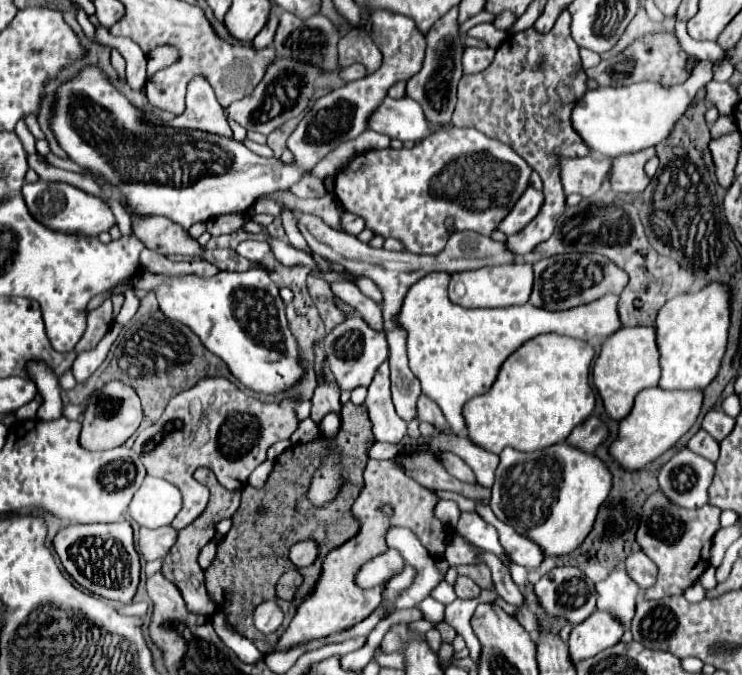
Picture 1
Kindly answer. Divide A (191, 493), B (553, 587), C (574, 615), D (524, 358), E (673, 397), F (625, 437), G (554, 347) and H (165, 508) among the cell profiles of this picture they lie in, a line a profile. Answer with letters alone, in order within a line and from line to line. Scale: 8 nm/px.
A
B C
D G
E F
H

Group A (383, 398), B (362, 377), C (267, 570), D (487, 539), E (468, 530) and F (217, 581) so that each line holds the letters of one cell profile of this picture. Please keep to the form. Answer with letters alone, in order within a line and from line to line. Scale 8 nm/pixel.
A
B
C F
D E

